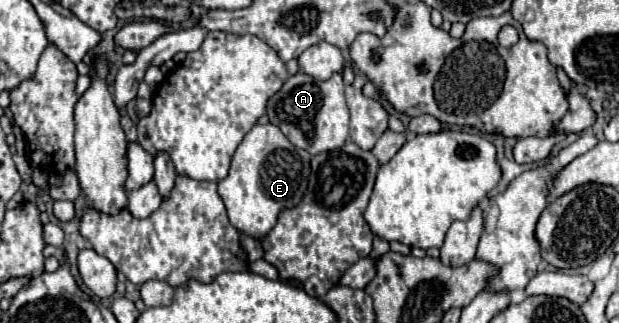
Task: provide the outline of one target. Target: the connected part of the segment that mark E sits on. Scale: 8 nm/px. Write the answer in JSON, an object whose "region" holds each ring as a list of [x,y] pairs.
{"region":[[[254,125],[236,153],[232,155],[232,165],[228,177],[218,183],[218,195],[222,197],[230,223],[244,235],[262,239],[276,225],[282,209],[292,209],[300,205],[310,175],[310,155],[304,149],[294,147],[278,127]]]}

